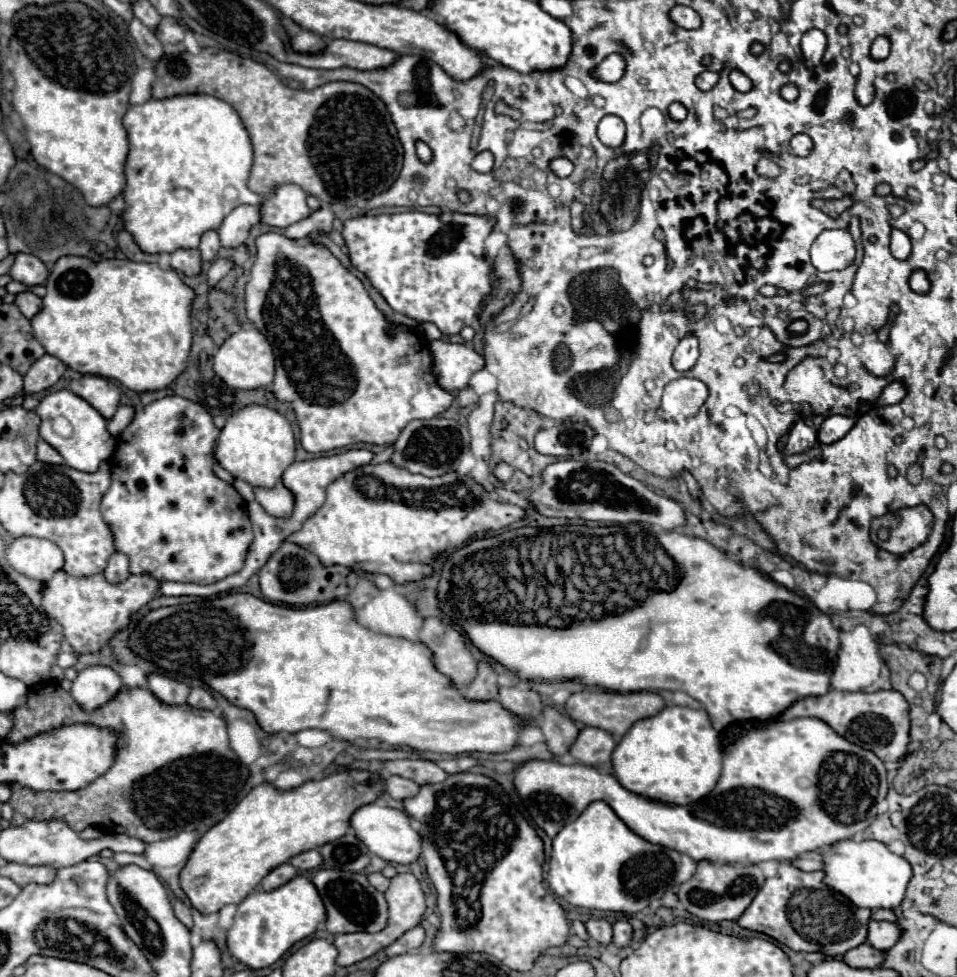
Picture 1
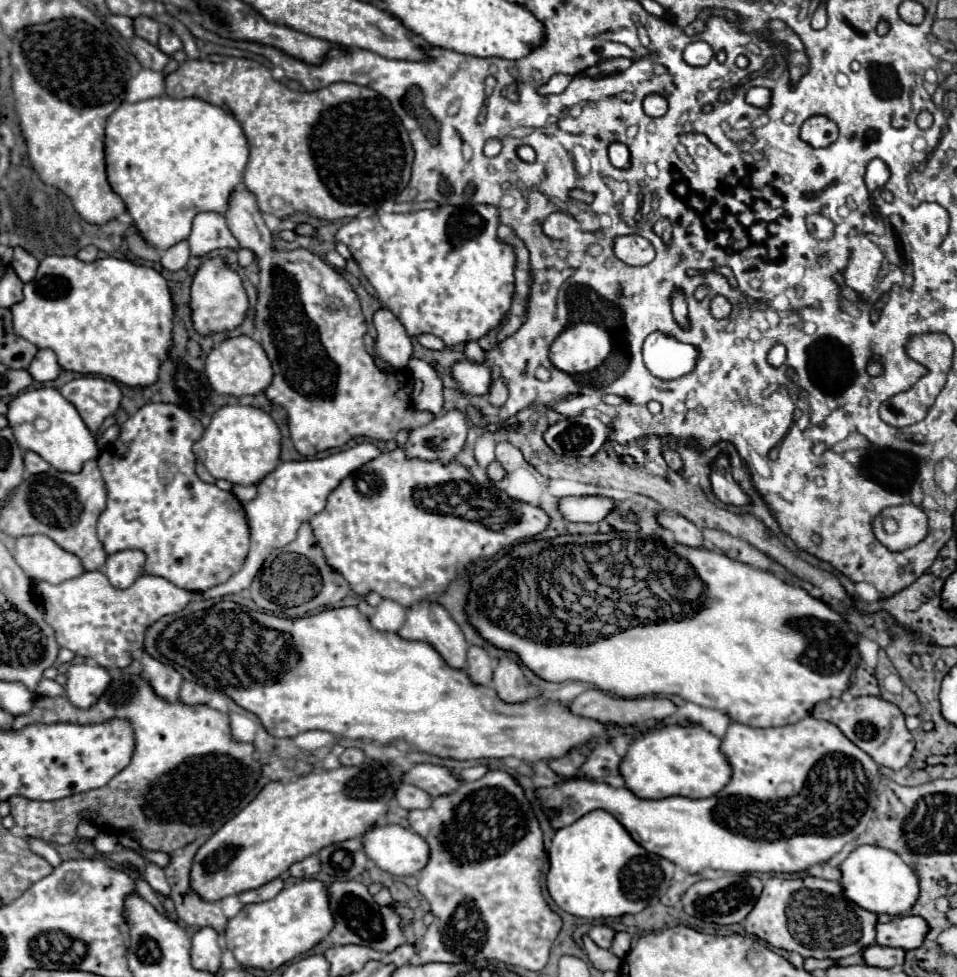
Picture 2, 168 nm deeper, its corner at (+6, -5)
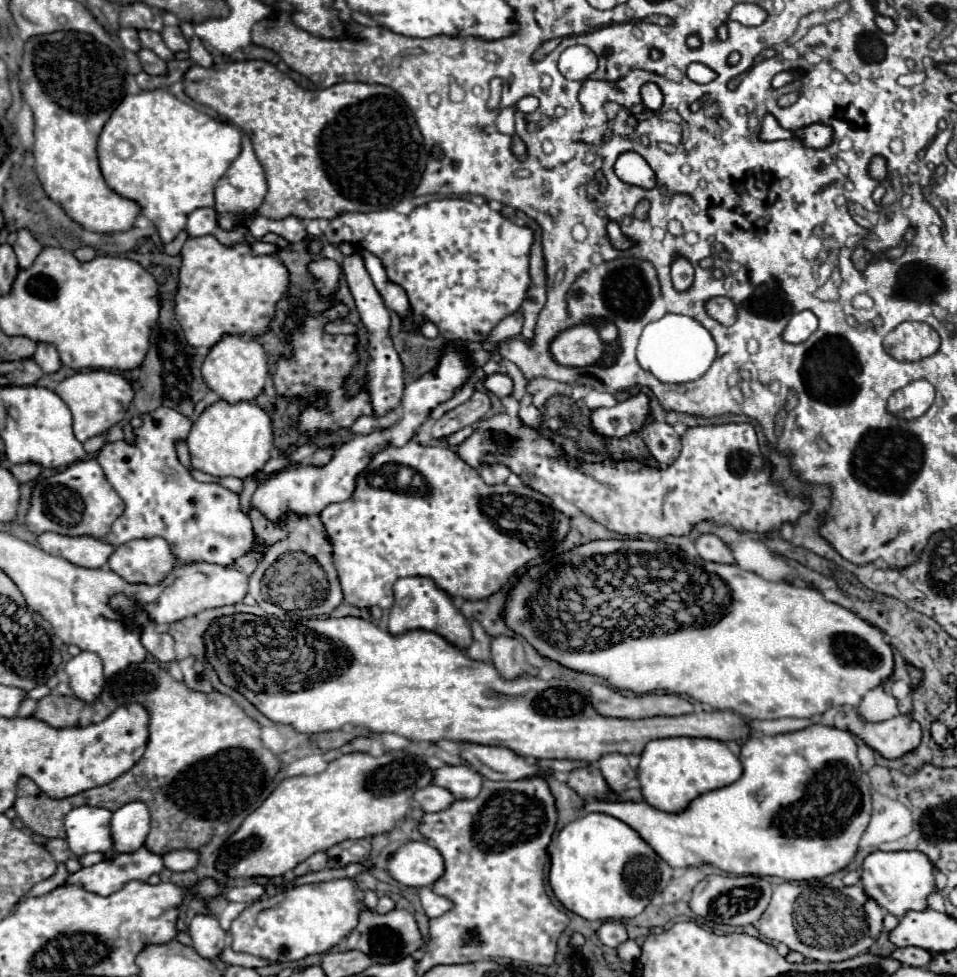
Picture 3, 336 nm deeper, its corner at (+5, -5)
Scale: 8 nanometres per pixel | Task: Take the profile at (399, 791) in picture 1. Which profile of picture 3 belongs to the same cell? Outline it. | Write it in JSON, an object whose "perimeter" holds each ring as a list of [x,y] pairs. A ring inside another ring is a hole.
{"perimeter":[[[427,784],[425,788],[419,788],[411,800],[419,804],[423,812],[441,812],[445,806],[449,806],[449,802],[453,802],[453,796],[445,788]]]}

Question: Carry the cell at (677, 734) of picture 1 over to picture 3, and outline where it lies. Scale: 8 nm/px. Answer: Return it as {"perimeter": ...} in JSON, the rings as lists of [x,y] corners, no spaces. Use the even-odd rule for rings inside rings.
{"perimeter":[[[659,738],[647,742],[641,752],[637,780],[647,804],[665,812],[681,812],[693,798],[709,790],[727,786],[741,776],[739,758],[713,738]]]}

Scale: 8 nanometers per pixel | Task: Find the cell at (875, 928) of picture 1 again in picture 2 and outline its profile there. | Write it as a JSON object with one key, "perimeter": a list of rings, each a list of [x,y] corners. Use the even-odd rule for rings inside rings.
{"perimeter":[[[902,916],[888,924],[876,926],[876,942],[880,946],[894,946],[904,950],[920,948],[926,934],[930,932],[930,924],[920,916]]]}

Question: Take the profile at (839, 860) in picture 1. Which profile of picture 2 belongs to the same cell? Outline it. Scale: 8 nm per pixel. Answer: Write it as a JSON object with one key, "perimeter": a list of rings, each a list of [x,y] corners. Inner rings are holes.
{"perimeter":[[[858,846],[842,864],[844,894],[860,908],[876,914],[908,914],[920,896],[916,872],[892,850],[880,846]]]}

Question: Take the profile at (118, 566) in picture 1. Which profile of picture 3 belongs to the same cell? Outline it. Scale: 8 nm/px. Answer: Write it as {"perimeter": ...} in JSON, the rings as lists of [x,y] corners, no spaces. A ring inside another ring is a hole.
{"perimeter":[[[141,538],[115,548],[107,566],[127,582],[157,584],[175,568],[175,558],[163,538]]]}

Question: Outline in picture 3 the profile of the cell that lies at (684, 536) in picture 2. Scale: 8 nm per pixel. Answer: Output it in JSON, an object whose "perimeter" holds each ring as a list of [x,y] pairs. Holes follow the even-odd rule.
{"perimeter":[[[699,534],[695,538],[695,548],[697,554],[709,562],[721,562],[721,564],[733,564],[733,556],[731,550],[723,544],[721,538],[717,538],[715,534]]]}

